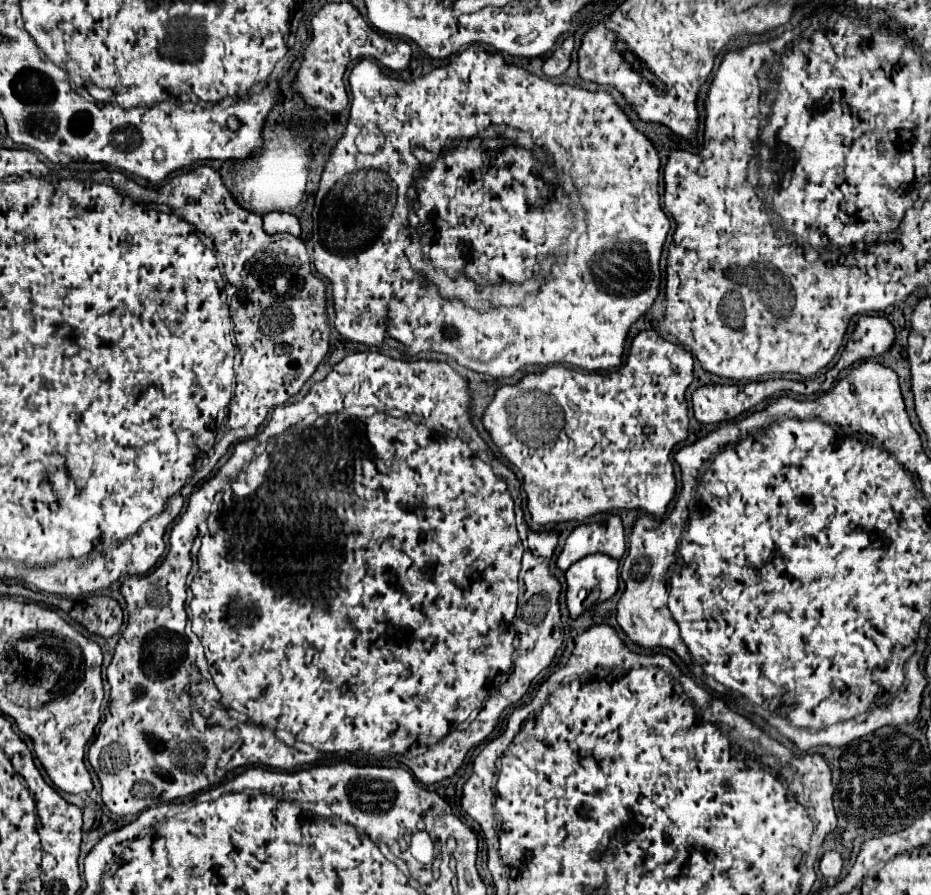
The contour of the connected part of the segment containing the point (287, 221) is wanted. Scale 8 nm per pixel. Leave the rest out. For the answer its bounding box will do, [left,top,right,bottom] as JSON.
[262,212,300,236]

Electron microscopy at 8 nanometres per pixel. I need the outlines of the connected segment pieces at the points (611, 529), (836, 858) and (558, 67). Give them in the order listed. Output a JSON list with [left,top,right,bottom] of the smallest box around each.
[[558,514,626,570],[820,850,842,878],[542,36,574,78]]

